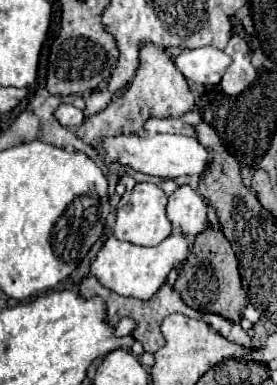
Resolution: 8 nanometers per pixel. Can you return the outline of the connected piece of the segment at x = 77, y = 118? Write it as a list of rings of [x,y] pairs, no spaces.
[[[60,103],[60,107],[54,111],[54,117],[58,119],[58,123],[62,127],[78,127],[84,121],[82,111],[76,109],[74,105],[66,105],[66,103]]]

